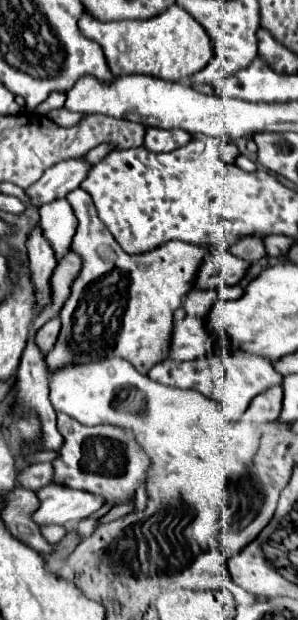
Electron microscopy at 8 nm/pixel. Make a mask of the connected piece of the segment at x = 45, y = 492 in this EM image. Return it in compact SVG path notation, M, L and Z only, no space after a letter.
M44 486L38 492L40 506L34 512L34 522L38 526L72 526L80 522L82 518L94 514L98 508L102 508L102 498L82 492L82 490L72 490L72 488L62 488L62 486Z

